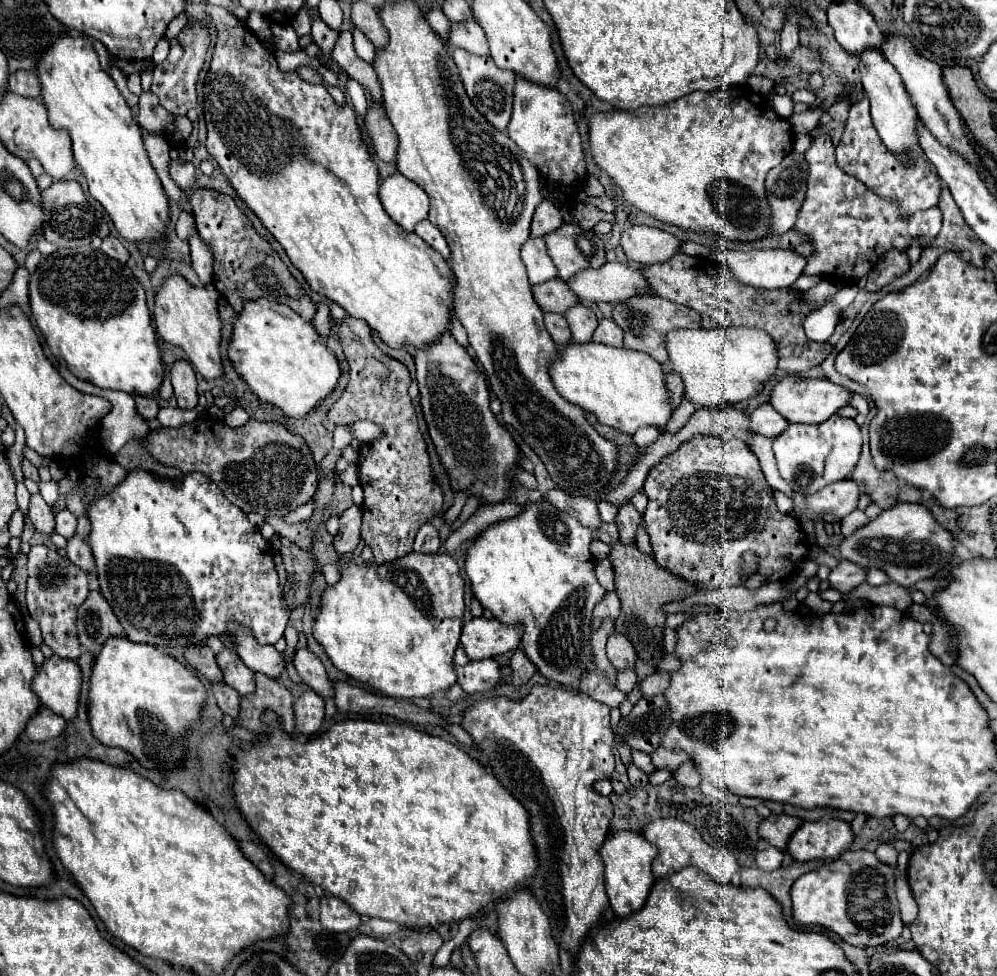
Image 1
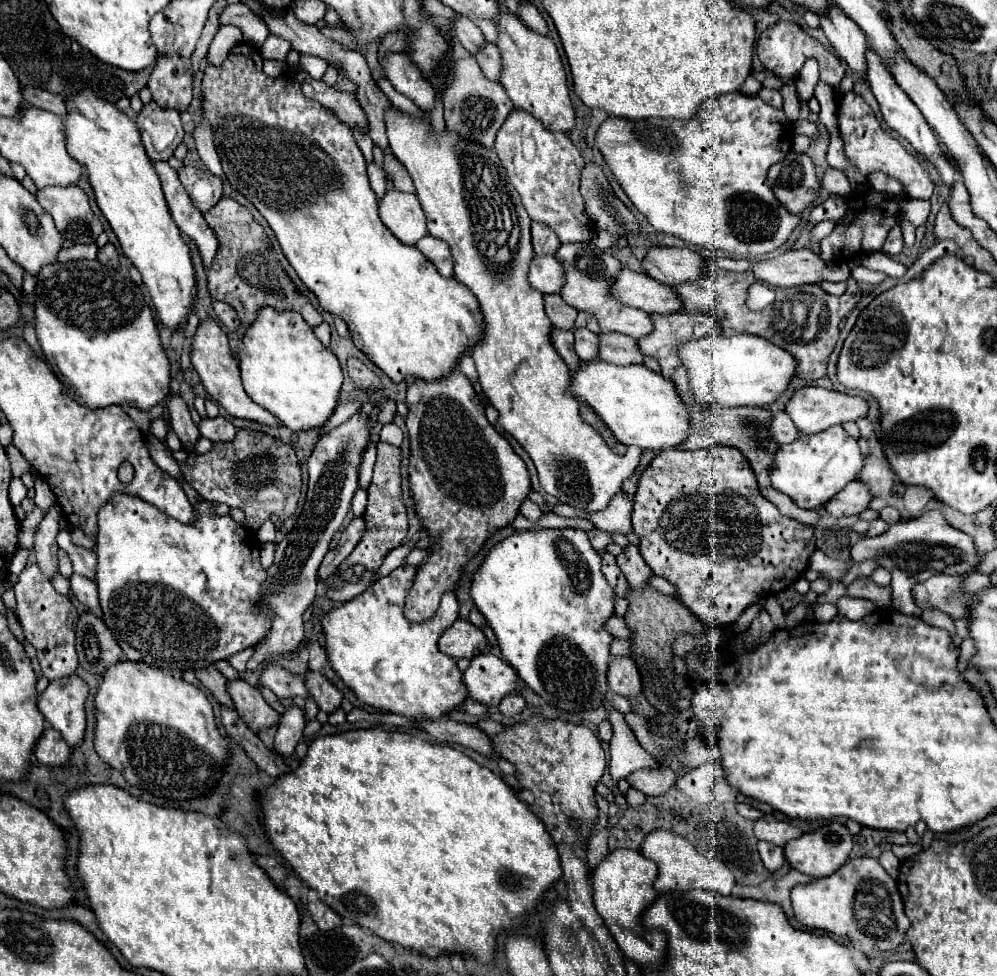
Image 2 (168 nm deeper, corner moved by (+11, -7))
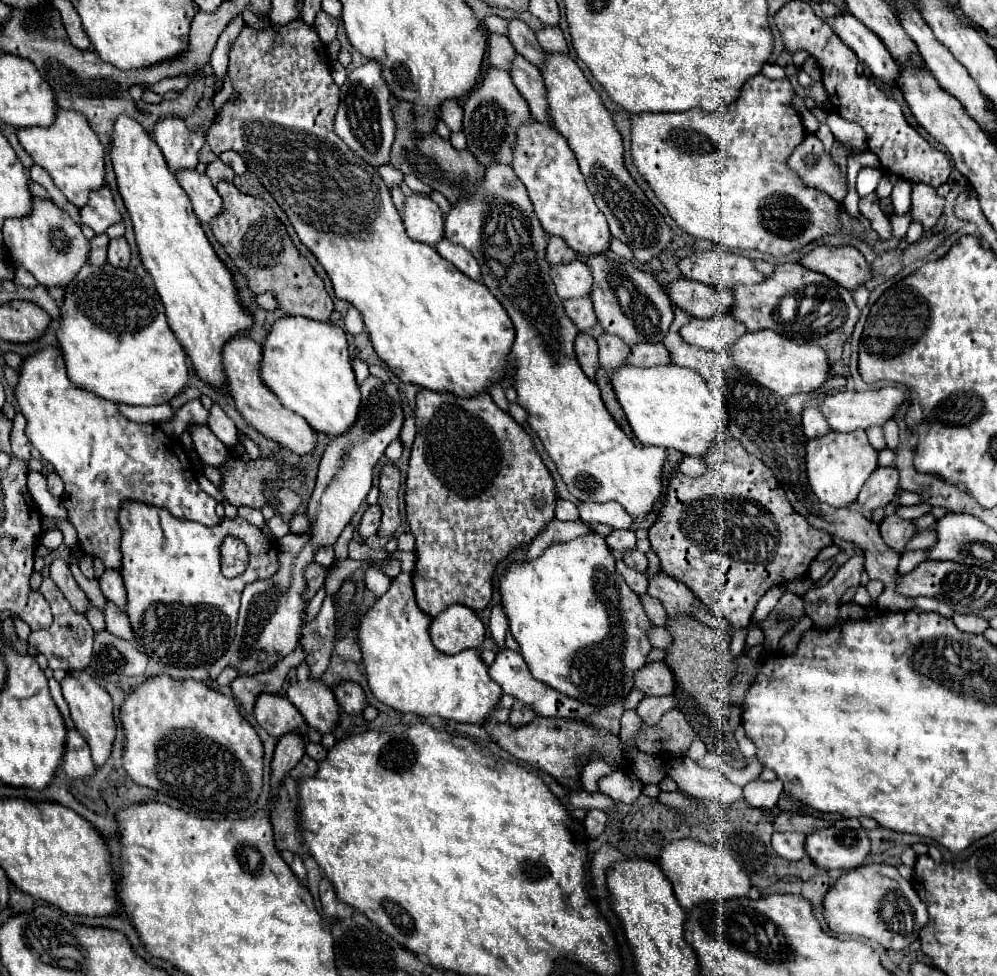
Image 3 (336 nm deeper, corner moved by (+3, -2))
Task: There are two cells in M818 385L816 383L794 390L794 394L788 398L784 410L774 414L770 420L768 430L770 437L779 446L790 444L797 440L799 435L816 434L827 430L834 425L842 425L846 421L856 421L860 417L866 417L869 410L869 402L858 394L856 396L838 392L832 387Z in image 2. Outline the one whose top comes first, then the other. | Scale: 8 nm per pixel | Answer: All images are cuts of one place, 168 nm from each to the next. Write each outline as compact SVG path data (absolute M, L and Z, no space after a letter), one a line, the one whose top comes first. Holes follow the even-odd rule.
M816 383L794 390L794 394L788 398L783 412L792 420L799 435L816 434L827 430L834 425L842 425L846 421L856 421L860 417L866 417L869 410L869 402L858 394L856 396L838 392L832 387L818 385Z
M783 411L772 416L768 430L770 437L772 437L779 446L790 444L792 441L799 438L796 425L794 425L790 417Z

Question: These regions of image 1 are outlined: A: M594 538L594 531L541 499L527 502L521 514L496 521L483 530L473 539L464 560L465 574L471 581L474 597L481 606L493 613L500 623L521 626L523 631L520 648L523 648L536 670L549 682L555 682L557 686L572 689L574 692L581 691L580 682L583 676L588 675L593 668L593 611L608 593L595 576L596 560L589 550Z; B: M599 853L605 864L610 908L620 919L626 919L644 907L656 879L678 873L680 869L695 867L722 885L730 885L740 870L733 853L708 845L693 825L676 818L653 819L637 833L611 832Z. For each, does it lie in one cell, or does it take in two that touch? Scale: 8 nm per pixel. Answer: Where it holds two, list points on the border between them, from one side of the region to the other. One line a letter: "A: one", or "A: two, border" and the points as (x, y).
A: one
B: two, border (640, 830), (658, 850), (658, 855), (651, 866), (652, 874), (656, 878)

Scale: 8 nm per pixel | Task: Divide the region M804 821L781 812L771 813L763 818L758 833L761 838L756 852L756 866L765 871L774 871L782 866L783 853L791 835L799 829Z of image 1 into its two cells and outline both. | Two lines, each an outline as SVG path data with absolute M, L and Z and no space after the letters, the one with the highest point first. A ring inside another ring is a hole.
M784 812L771 813L769 817L765 817L761 821L758 833L761 841L769 841L771 845L778 846L779 849L785 851L791 835L799 829L803 822L798 817L791 817Z
M761 841L756 852L756 866L765 871L774 871L782 866L784 850L771 845L769 841Z

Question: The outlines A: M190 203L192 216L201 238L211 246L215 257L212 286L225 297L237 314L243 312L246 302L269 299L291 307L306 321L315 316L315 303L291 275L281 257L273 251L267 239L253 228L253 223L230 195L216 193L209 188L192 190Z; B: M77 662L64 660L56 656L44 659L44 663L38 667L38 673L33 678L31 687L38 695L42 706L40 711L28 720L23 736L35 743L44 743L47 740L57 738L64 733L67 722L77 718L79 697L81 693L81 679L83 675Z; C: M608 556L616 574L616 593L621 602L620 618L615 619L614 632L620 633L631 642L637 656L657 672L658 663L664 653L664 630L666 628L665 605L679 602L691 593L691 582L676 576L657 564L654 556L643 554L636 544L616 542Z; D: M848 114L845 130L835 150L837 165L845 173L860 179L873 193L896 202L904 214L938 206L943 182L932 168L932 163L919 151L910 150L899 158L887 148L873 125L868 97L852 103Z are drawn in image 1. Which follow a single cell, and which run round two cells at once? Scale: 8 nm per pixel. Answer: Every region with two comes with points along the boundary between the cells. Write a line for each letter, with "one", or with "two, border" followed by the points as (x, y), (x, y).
A: one
B: two, border (42, 706), (47, 706), (67, 721)
C: one
D: one

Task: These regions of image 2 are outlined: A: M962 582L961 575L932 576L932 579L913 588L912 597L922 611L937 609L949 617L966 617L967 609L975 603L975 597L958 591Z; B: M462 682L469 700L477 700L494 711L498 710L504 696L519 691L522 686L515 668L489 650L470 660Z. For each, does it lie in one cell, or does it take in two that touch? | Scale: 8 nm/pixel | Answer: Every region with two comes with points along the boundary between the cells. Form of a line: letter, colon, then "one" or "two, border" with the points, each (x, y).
A: one
B: one

